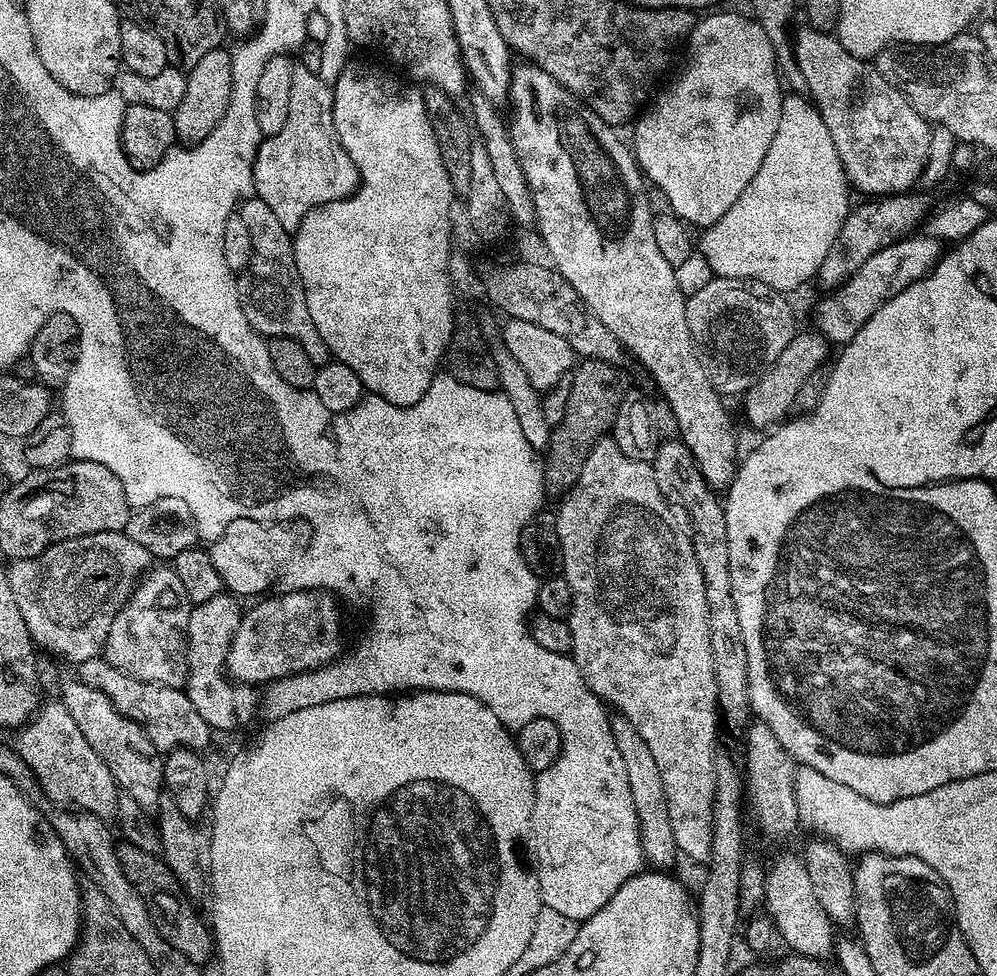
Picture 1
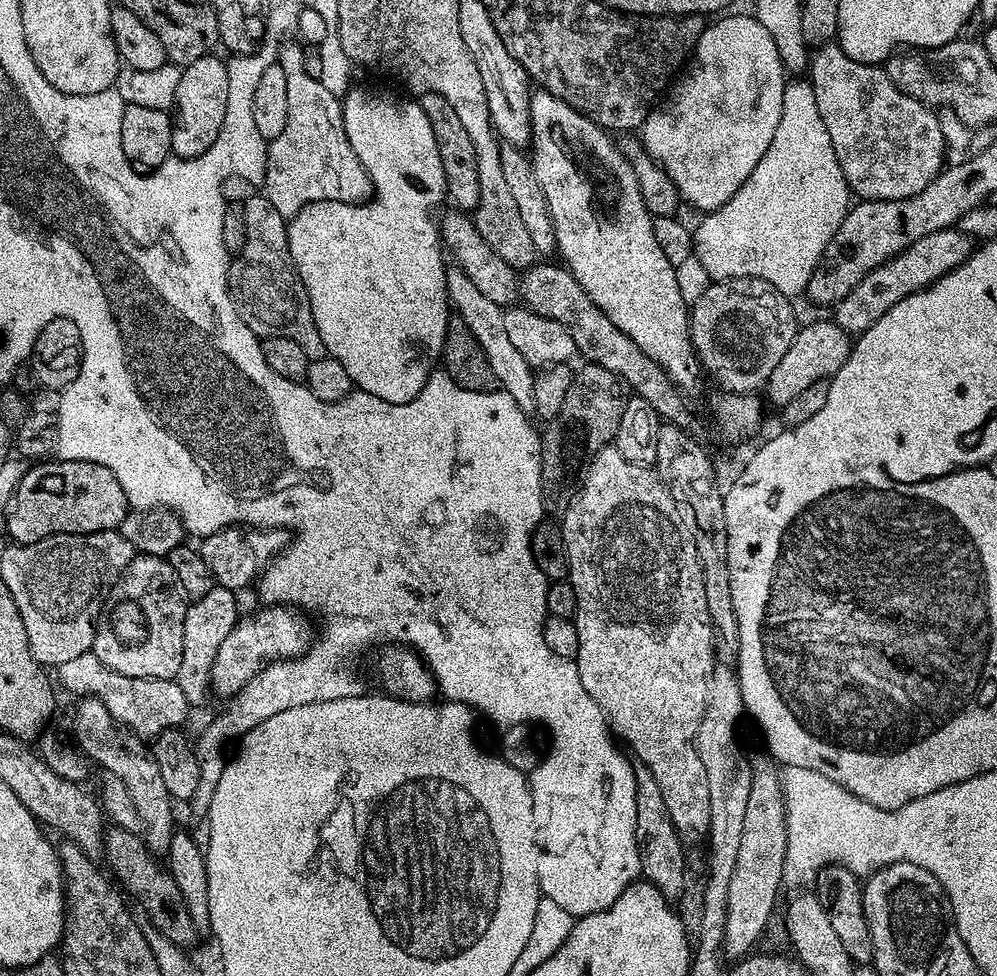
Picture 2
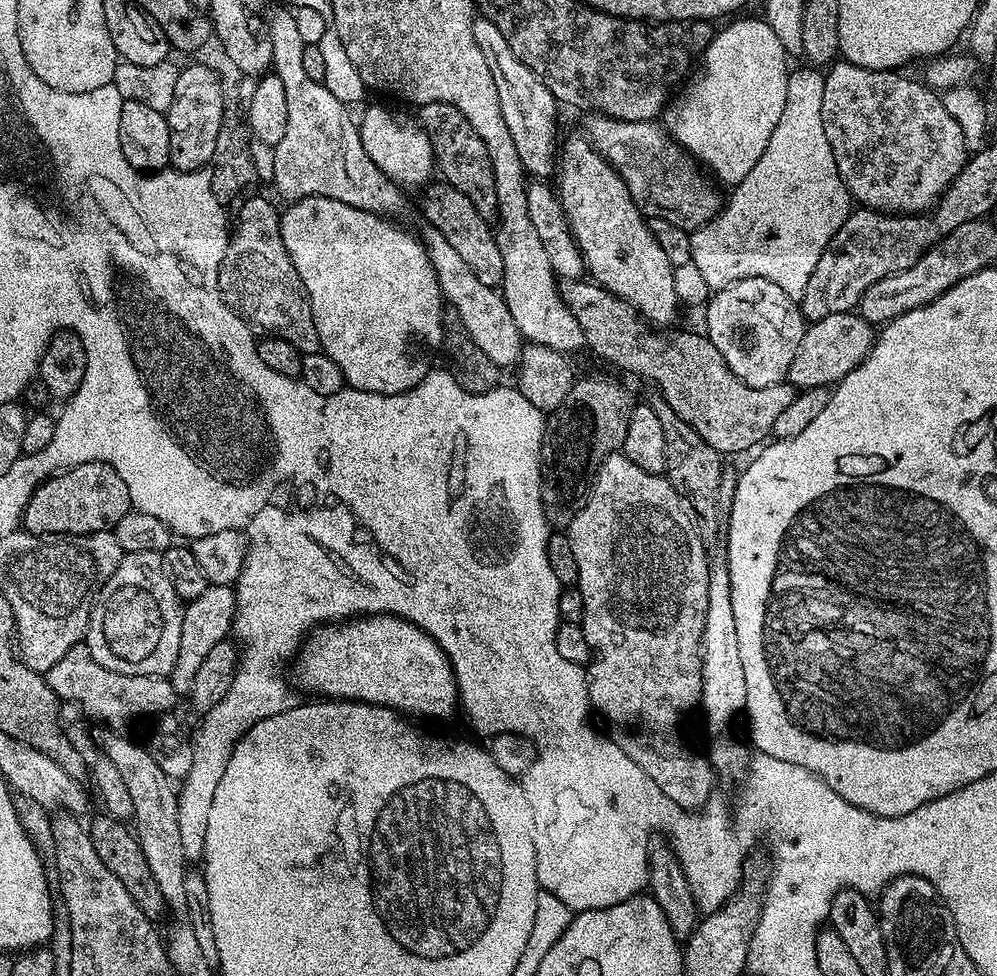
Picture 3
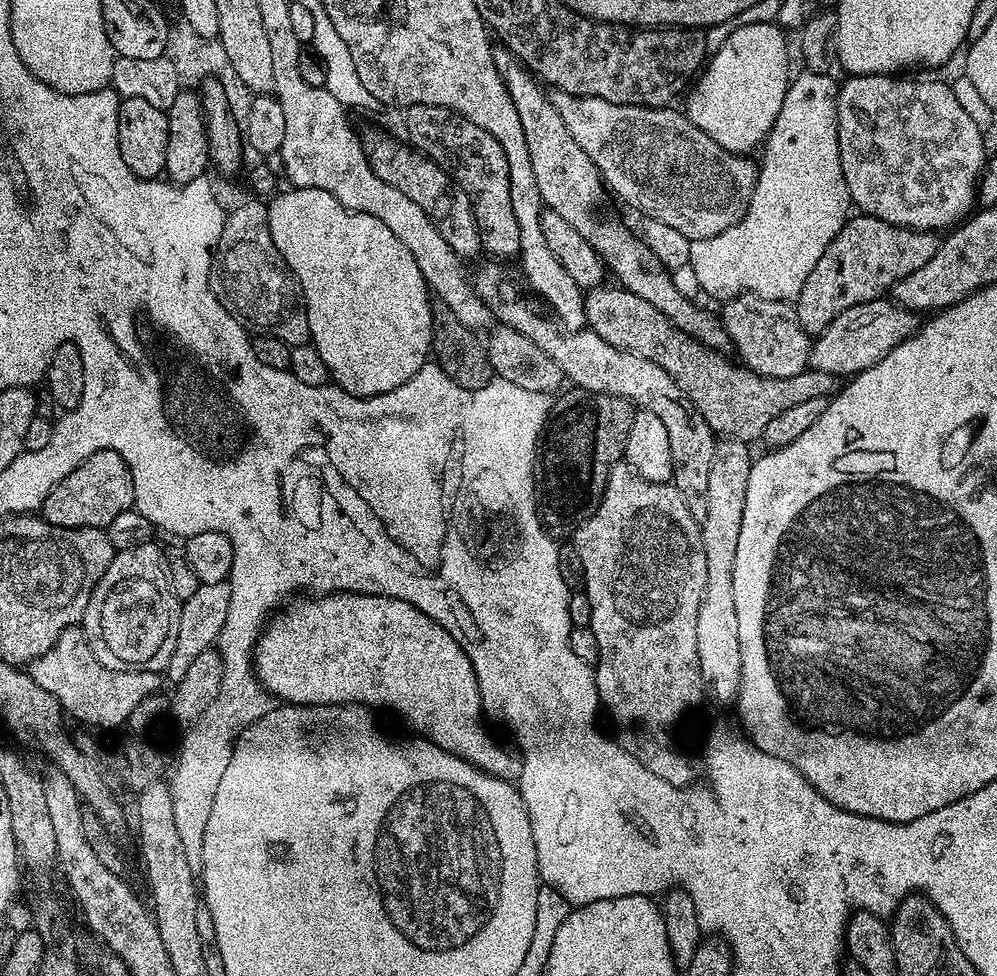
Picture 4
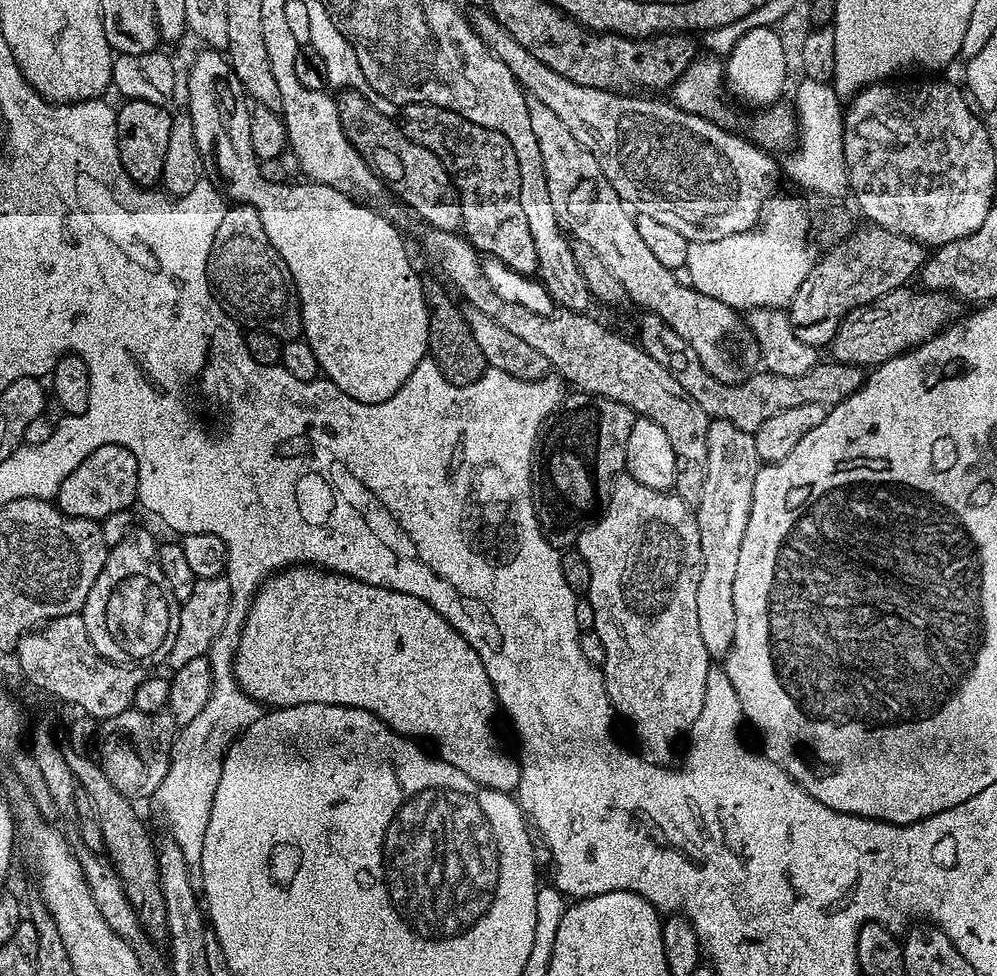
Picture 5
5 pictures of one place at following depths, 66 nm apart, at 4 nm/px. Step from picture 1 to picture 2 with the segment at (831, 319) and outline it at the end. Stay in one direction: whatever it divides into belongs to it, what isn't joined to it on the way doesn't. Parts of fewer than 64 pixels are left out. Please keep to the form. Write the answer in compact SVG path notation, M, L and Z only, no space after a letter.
M954 226L918 238L918 242L914 242L902 254L870 270L870 274L866 274L866 278L862 278L862 282L858 282L858 286L854 286L854 290L850 290L850 294L846 294L846 298L835 305L834 319L837 327L849 334L864 332L874 326L874 322L878 322L878 318L882 318L890 306L902 302L902 298L918 290L928 288L947 272L966 262L973 251L973 237Z

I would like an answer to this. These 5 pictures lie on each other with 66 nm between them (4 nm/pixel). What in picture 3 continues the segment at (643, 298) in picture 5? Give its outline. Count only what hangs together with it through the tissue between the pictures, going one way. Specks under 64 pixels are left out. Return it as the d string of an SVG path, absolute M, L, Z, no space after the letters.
M483 18L473 19L474 42L478 42L478 50L482 50L482 58L486 58L486 66L490 66L490 74L494 74L494 86L498 86L498 106L502 106L502 118L506 118L506 130L510 130L510 138L514 138L514 150L518 150L518 158L522 162L525 173L536 178L548 178L553 175L554 165L558 160L558 136L556 140L556 108L558 102L550 90L526 66L526 62L518 62L518 54L510 50L510 42L494 26L494 22Z

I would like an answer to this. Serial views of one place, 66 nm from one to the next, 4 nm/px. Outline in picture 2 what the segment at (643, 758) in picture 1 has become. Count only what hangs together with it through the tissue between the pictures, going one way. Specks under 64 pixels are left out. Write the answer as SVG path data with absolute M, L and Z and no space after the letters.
M641 762L635 765L635 769L636 845L640 855L640 870L647 883L658 888L667 900L676 902L684 892L684 875L688 872L688 864L684 861L685 841L666 810L666 798L662 798L662 790L658 790L654 774Z

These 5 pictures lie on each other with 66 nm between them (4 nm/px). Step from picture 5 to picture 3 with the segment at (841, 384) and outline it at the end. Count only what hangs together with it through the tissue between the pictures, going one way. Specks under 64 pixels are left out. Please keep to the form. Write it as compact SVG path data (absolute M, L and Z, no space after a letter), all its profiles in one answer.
M584 278L566 280L559 285L559 290L568 309L578 318L578 326L582 326L587 351L624 372L633 372L656 384L670 410L714 446L716 452L744 452L763 445L772 436L778 414L782 414L798 394L787 382L762 389L751 388L731 372L706 335L657 330L649 326L632 305L595 282Z

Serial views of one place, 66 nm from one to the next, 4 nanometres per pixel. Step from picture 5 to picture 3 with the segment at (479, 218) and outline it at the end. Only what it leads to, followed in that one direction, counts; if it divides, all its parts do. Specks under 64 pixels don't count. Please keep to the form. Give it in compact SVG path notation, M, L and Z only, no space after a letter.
M446 102L419 105L418 112L419 126L429 139L429 149L439 175L441 172L451 187L462 190L462 194L470 198L470 202L478 211L485 214L495 213L494 170L490 154L486 150L486 142L477 134L474 126L470 126L470 122L466 122L466 118L462 118L462 114Z

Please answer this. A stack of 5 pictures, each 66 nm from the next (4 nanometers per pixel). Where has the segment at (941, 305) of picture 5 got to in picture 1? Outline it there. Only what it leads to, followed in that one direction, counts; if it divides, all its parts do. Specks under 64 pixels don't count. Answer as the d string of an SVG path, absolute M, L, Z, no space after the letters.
M801 331L796 334L789 345L778 355L773 364L769 364L764 373L742 396L744 401L744 416L756 428L771 429L779 425L792 412L792 403L802 390L802 382L808 376L817 375L821 371L824 359L828 356L829 341L815 331Z

